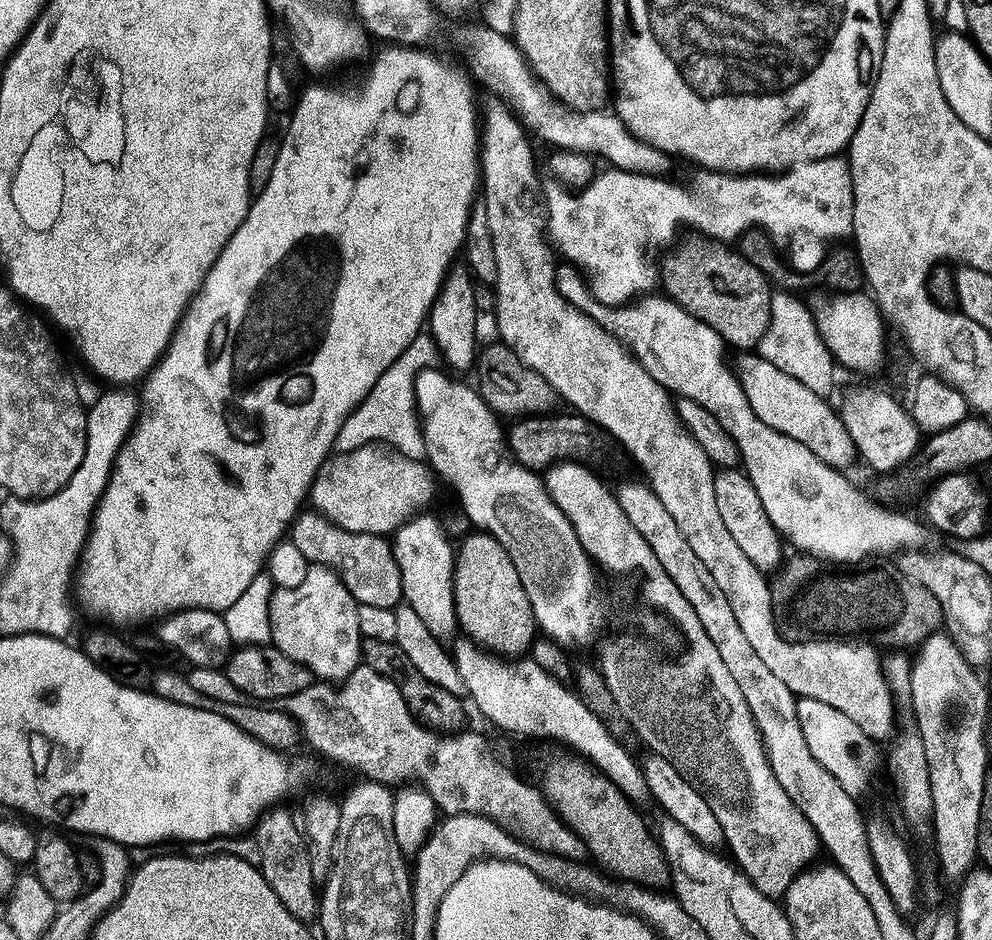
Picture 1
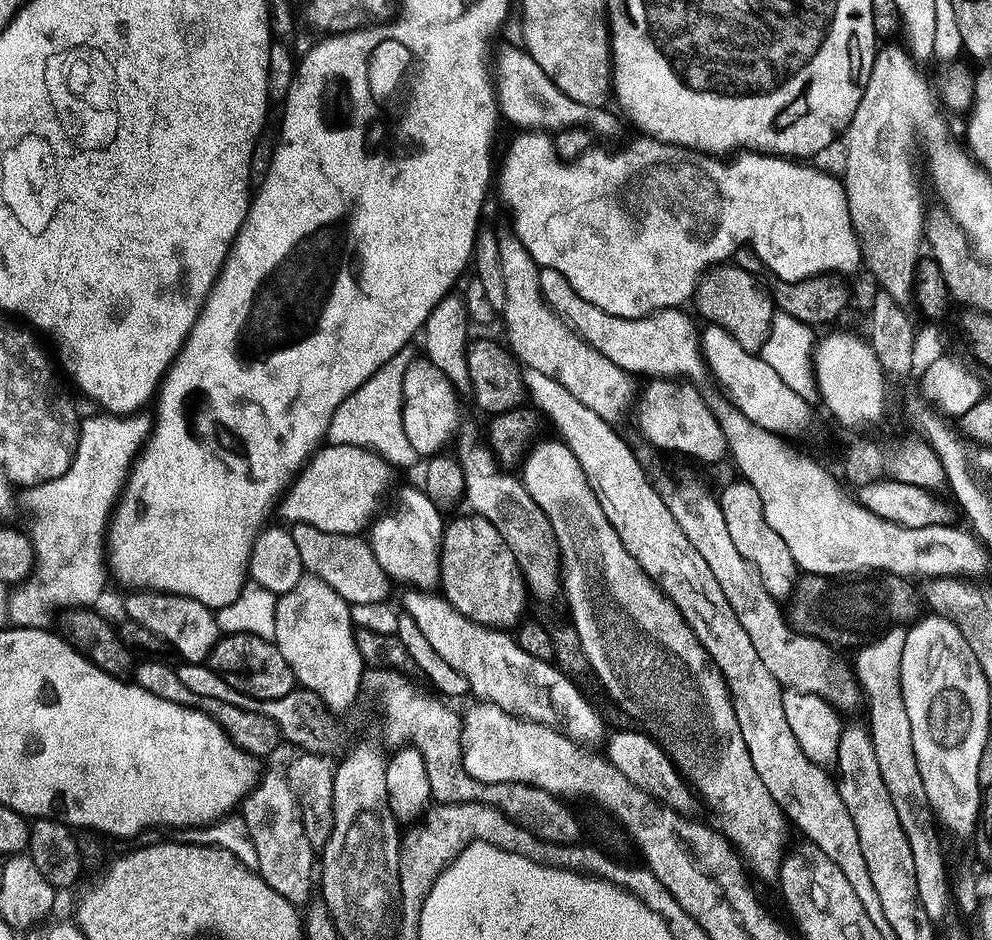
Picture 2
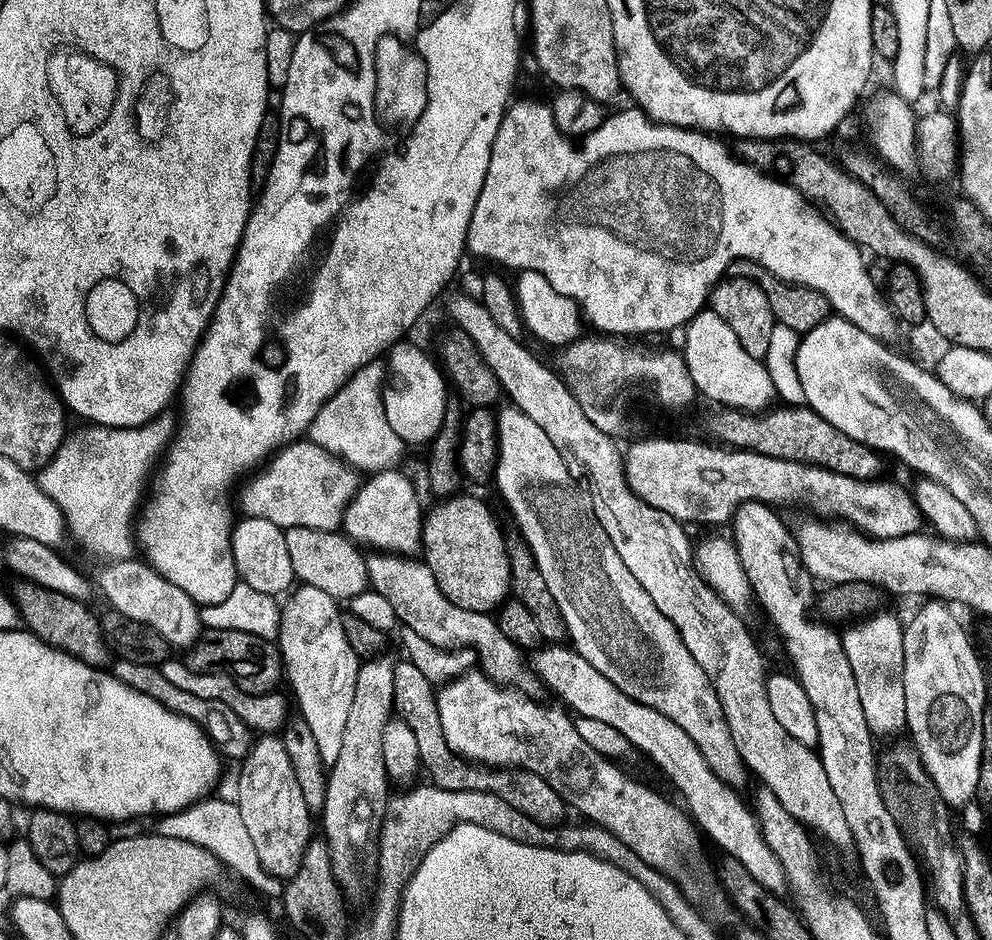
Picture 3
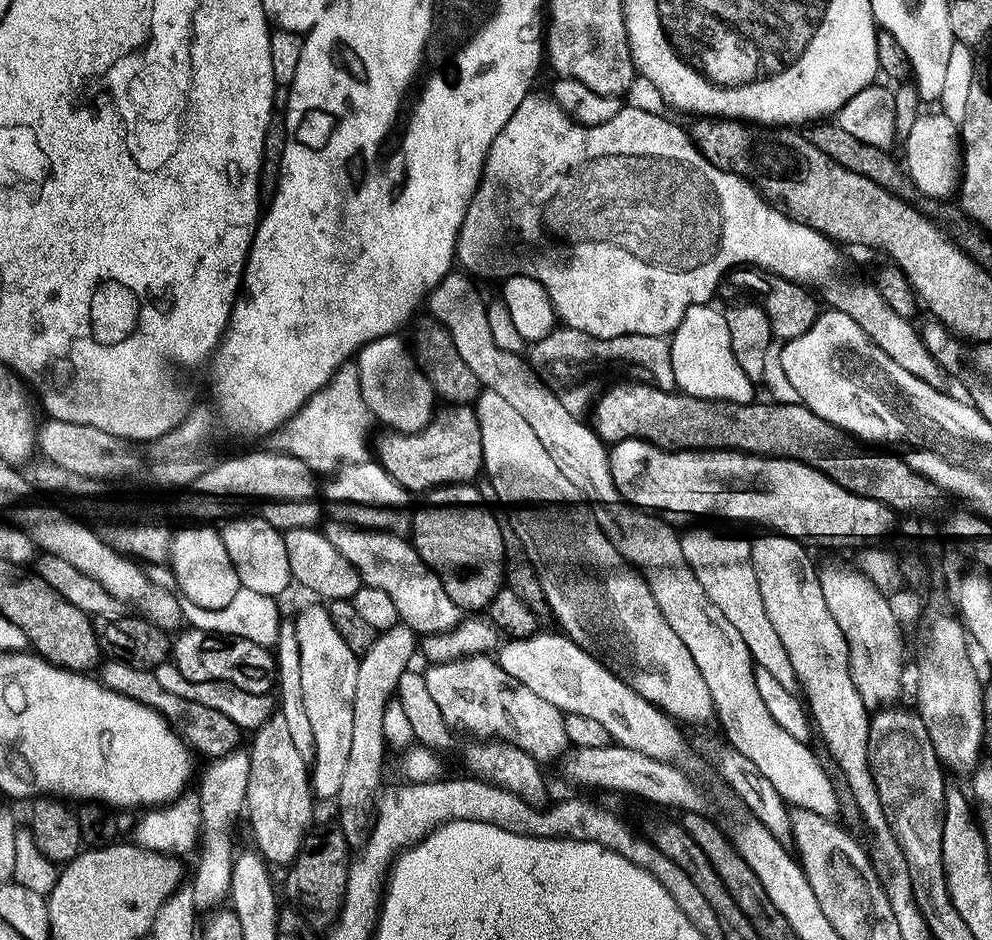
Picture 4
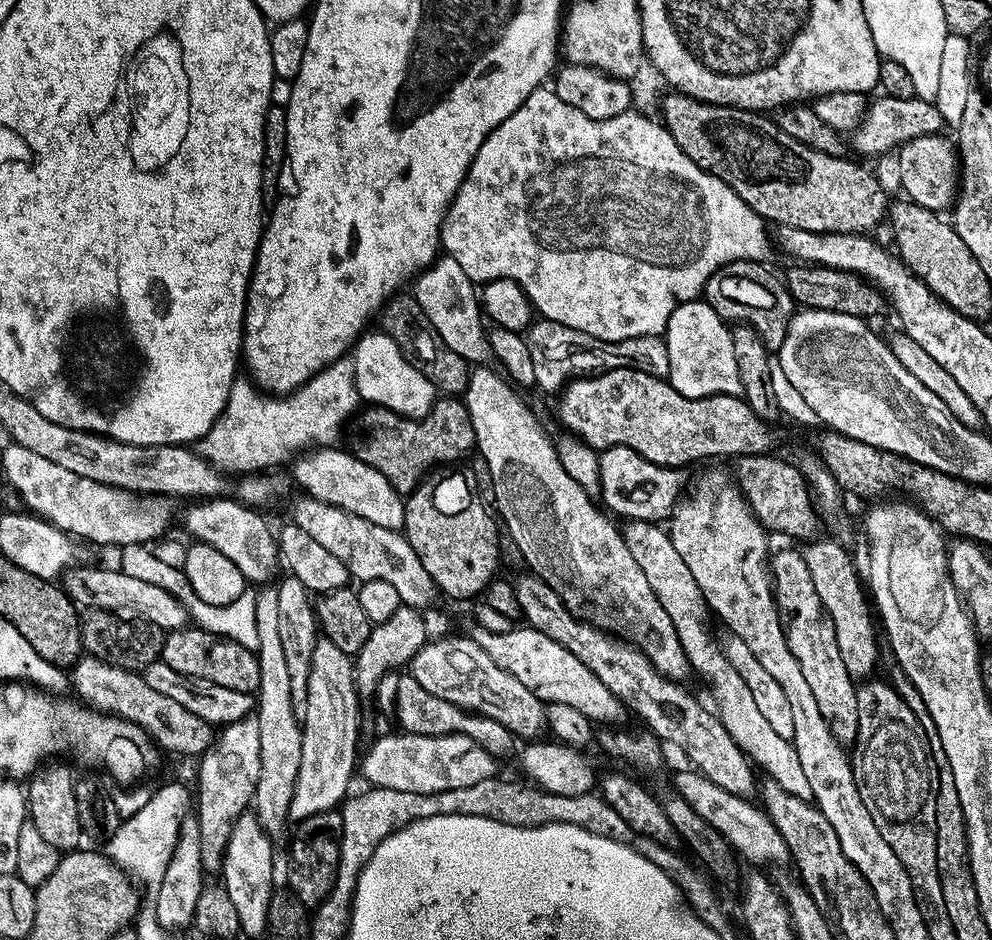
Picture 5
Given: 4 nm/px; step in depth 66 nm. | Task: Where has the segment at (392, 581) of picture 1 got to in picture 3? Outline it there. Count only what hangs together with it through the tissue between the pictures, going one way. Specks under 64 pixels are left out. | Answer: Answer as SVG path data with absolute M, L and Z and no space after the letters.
M289 528L285 531L285 538L290 550L293 574L301 585L317 587L339 602L353 600L358 594L369 591L365 553L348 536L339 531Z

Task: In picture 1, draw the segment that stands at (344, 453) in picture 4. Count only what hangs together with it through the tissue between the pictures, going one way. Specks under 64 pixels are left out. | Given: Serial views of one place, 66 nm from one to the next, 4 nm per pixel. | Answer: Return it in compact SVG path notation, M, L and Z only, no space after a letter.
M416 333L403 352L382 372L371 390L364 395L363 401L348 413L335 436L333 449L344 452L354 450L366 443L382 442L392 445L410 458L424 460L426 452L421 432L421 419L417 416L415 380L420 371L435 368L439 362L439 348L431 333Z

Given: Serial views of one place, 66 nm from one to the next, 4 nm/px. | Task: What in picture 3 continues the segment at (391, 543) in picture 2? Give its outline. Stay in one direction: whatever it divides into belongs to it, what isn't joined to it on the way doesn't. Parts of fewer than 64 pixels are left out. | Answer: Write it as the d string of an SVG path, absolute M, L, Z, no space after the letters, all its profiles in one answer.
M399 469L373 473L346 507L342 528L357 545L405 556L414 556L421 551L424 509L413 484L402 473Z

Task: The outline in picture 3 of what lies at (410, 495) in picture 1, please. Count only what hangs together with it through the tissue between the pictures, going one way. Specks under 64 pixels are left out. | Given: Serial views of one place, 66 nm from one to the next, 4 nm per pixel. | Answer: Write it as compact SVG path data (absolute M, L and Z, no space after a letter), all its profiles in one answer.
M293 441L275 453L243 488L240 494L242 514L245 517L262 517L285 530L337 531L343 525L346 507L359 490L358 477L360 474L356 468L312 441Z

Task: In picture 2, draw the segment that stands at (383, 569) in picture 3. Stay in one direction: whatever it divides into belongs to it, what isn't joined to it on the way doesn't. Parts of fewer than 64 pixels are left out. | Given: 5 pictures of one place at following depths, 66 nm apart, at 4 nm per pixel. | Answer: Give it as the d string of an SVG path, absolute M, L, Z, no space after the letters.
M408 588L401 609L411 616L435 652L468 682L479 701L492 703L525 720L550 725L586 746L605 739L604 722L579 688L555 666L522 650L505 629L476 623L454 609L447 599L432 590Z

